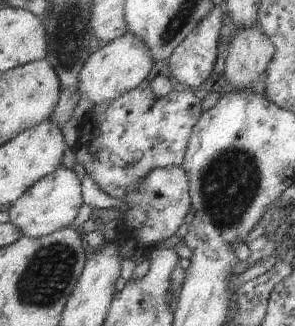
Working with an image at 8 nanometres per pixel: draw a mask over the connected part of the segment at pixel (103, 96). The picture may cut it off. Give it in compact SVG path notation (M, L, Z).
M128 31L124 36L98 48L89 57L81 72L79 84L81 96L87 97L92 106L113 101L148 80L154 66L159 64L154 60L151 48L142 37Z

